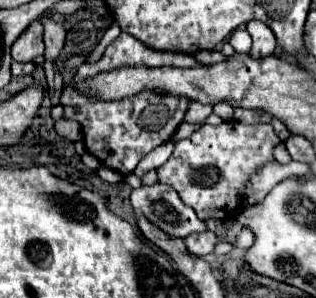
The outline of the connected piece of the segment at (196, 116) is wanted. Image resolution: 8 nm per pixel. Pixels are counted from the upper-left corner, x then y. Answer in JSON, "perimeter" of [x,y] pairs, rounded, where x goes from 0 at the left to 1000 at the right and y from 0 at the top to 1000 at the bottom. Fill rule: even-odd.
{"perimeter":[[[608,342],[601,356],[595,356],[595,376],[589,376],[589,409],[601,409],[601,416],[633,416],[633,409],[646,409],[646,396],[658,389],[658,383],[671,383],[671,356],[658,356],[658,349],[633,349],[633,342]]]}

